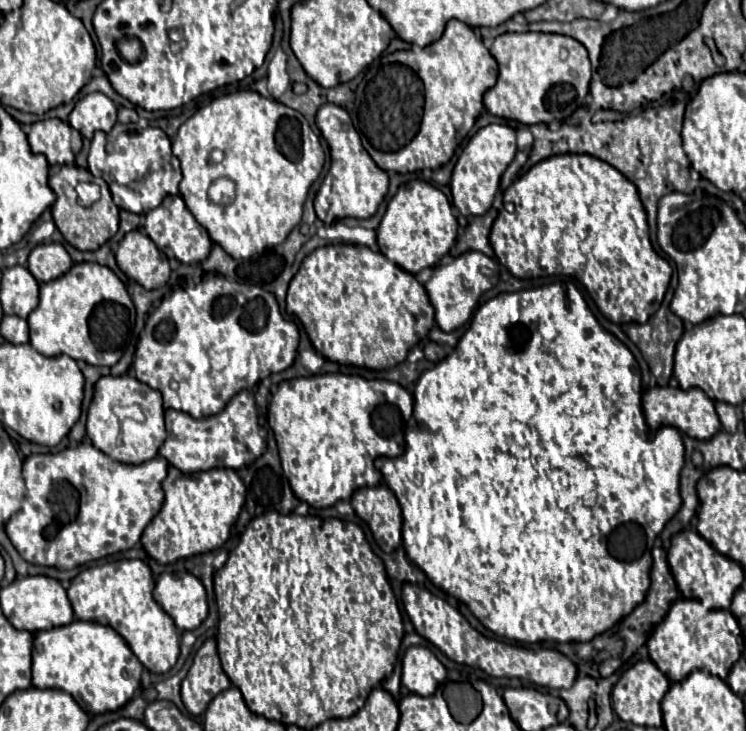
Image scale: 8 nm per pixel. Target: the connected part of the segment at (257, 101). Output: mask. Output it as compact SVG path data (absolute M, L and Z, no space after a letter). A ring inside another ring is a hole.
M257 91L229 93L201 107L179 127L173 139L173 155L181 161L183 181L179 185L179 193L185 205L195 215L195 219L207 229L209 237L237 261L247 260L247 257L285 241L289 231L301 221L303 203L307 199L309 187L319 177L325 161L321 143L311 131L307 119L299 111L279 101L265 99ZM213 149L223 151L225 157L215 167L207 167ZM215 177L227 177L235 183L233 203L225 205L225 209L217 209L217 203L213 203L207 195Z

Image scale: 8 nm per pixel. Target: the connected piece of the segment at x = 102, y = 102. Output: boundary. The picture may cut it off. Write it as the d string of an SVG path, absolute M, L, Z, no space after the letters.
M89 93L79 99L69 115L69 125L91 139L95 131L111 131L117 123L117 105L103 93Z

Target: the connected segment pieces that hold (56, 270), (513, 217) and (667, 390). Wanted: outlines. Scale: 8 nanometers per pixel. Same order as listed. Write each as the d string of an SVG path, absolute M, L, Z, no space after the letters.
M61 243L37 245L29 255L29 271L41 283L61 277L71 265L73 261Z
M553 155L517 177L503 193L503 207L491 227L489 241L497 261L519 279L543 275L575 277L593 297L599 311L613 323L645 323L661 305L671 279L671 265L651 247L647 213L637 187L615 167L591 155Z
M669 385L653 387L647 393L643 393L643 413L645 413L645 421L651 429L671 425L695 439L709 439L721 429L721 423L715 413L715 403L701 389L685 391L681 387L669 387Z

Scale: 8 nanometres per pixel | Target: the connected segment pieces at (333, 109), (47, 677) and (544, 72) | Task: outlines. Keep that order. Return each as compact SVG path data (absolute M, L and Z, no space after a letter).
M325 103L317 113L317 127L323 139L329 143L329 151L331 151L329 173L315 197L317 217L325 225L343 217L359 217L359 219L371 217L377 211L383 197L387 195L387 187L389 187L387 173L379 169L373 163L373 159L369 159L369 153L361 147L361 139L351 123L349 113L343 107L335 103Z
M75 619L69 625L35 633L33 685L67 691L85 713L105 713L123 707L139 687L141 673L143 665L125 639L107 625Z
M503 33L495 37L491 55L499 63L497 83L483 95L491 115L515 119L525 125L563 123L577 107L585 103L591 81L587 49L567 35L557 33Z

